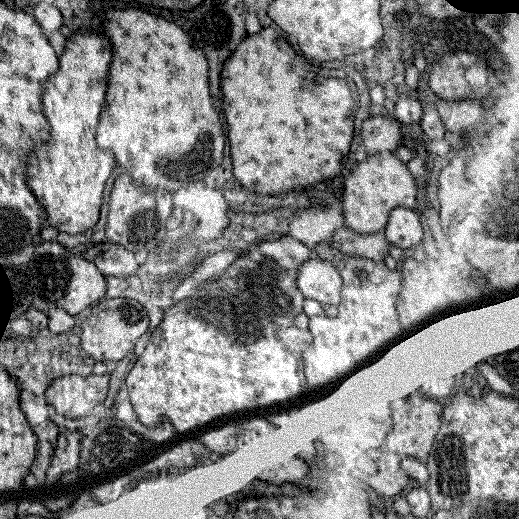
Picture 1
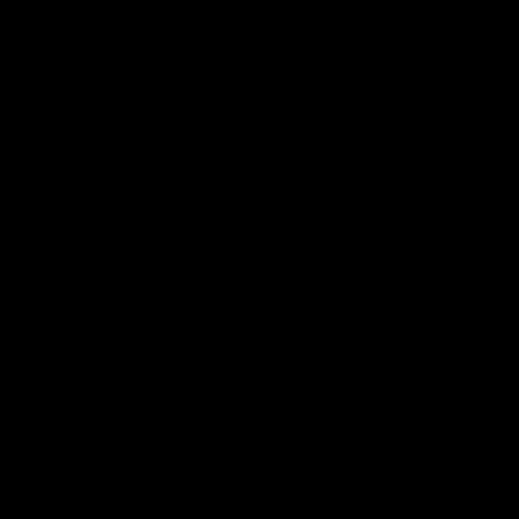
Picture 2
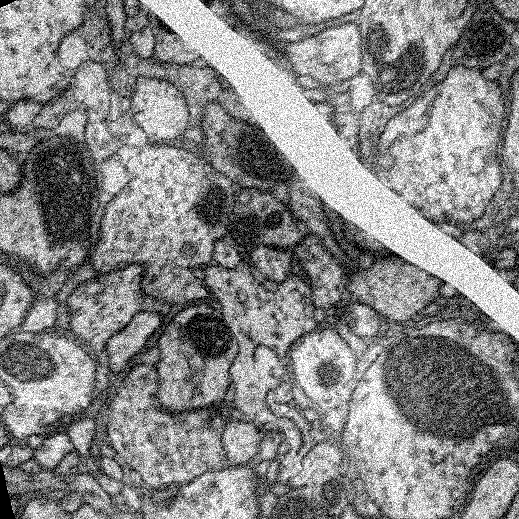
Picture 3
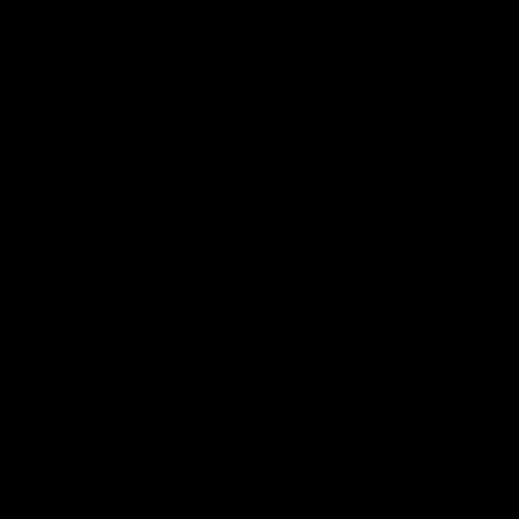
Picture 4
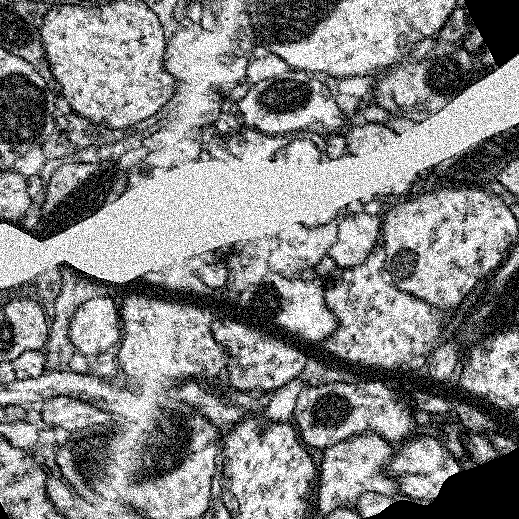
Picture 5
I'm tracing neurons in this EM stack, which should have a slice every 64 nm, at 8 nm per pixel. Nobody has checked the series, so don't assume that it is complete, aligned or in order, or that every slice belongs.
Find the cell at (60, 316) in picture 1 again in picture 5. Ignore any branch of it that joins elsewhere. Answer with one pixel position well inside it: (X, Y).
(29, 363)

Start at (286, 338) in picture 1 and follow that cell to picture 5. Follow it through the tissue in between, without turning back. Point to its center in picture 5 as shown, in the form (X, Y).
(214, 273)

